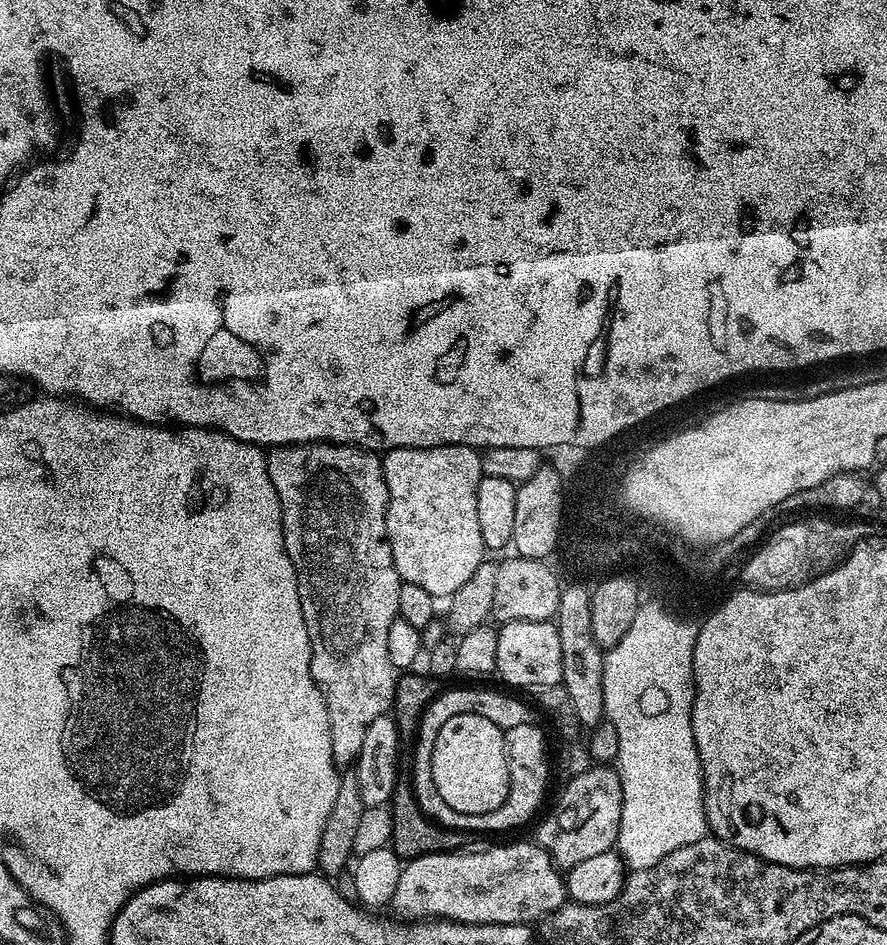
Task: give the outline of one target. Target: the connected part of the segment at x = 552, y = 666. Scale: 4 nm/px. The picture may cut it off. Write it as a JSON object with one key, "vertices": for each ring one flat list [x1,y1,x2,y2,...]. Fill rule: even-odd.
{"vertices":[[506,620,498,628,498,662,496,672,508,684,516,688,541,690,560,684,562,678,562,642,558,642,558,630,552,620]]}

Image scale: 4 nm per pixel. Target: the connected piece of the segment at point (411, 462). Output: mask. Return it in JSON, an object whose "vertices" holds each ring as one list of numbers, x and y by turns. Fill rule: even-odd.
{"vertices":[[447,444,446,446,434,446,433,448,390,448,383,453,384,477,388,487,386,530,388,531,388,541,390,542,390,550,394,558,394,566,398,570,403,583,422,586,422,590,426,590,430,595,437,598,451,598,458,590,458,586,463,586,472,577,474,570,478,570,478,566,485,563,486,556,484,555,486,555,486,549,478,526,478,482,482,475,480,458,481,453,477,449,467,448,461,444]]}

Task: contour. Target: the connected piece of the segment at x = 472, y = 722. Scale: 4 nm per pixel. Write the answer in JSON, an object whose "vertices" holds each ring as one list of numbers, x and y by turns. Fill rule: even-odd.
{"vertices":[[458,714,438,731,432,754,433,778,443,801,451,810,462,814,487,814,506,801,508,788,508,759,504,749,504,729,494,726,482,714]]}

